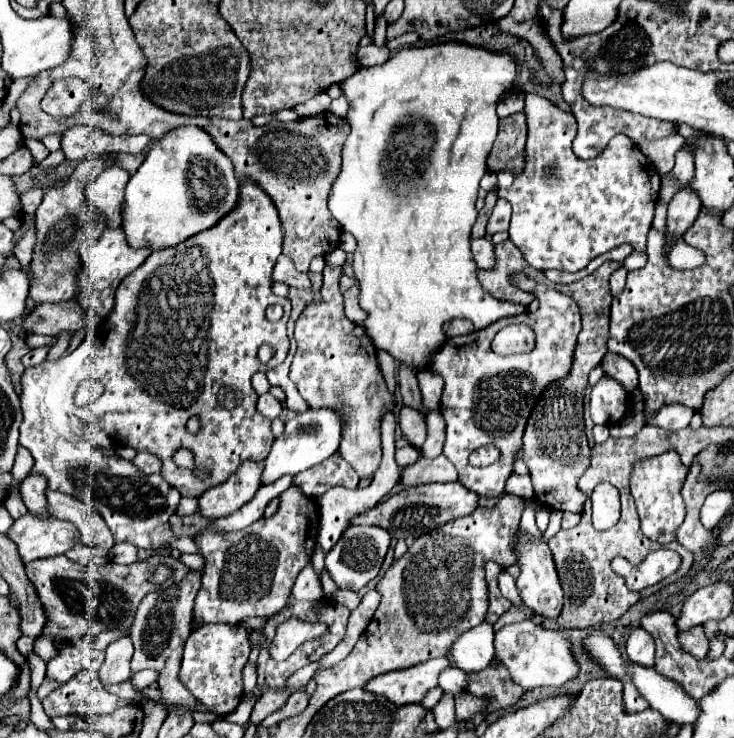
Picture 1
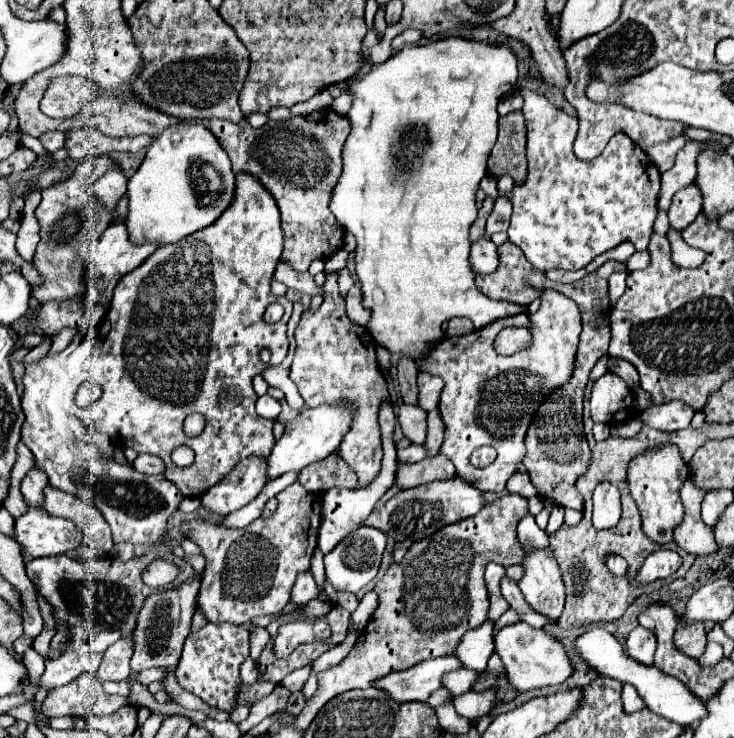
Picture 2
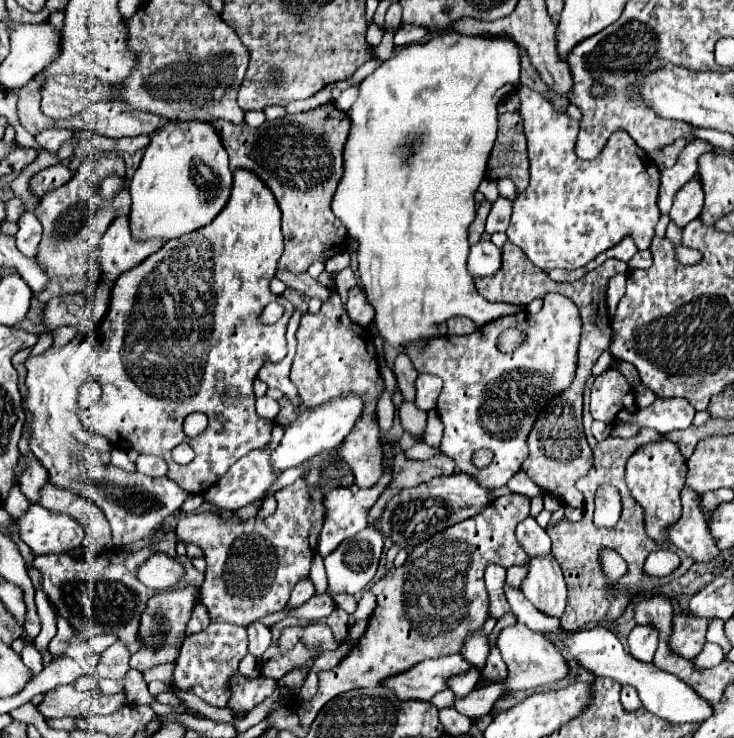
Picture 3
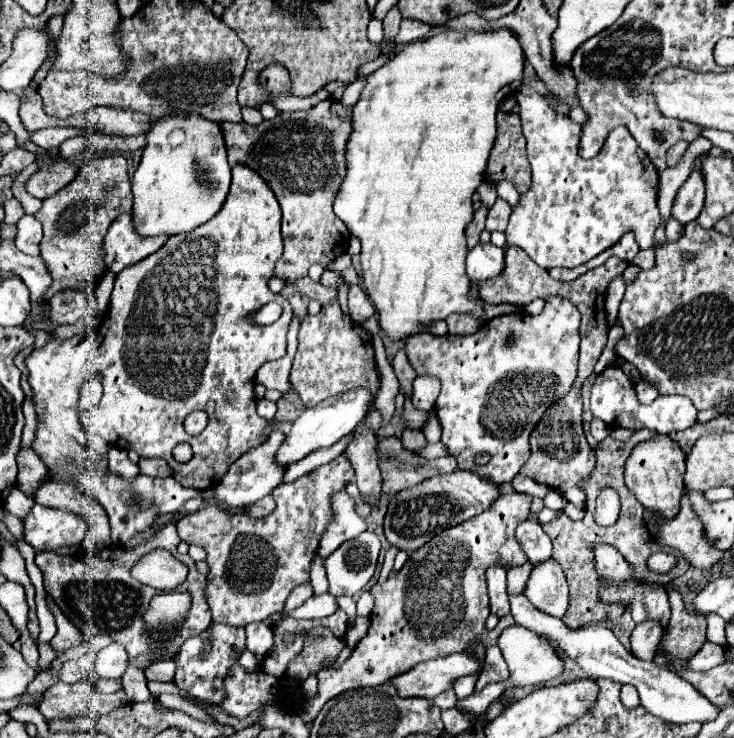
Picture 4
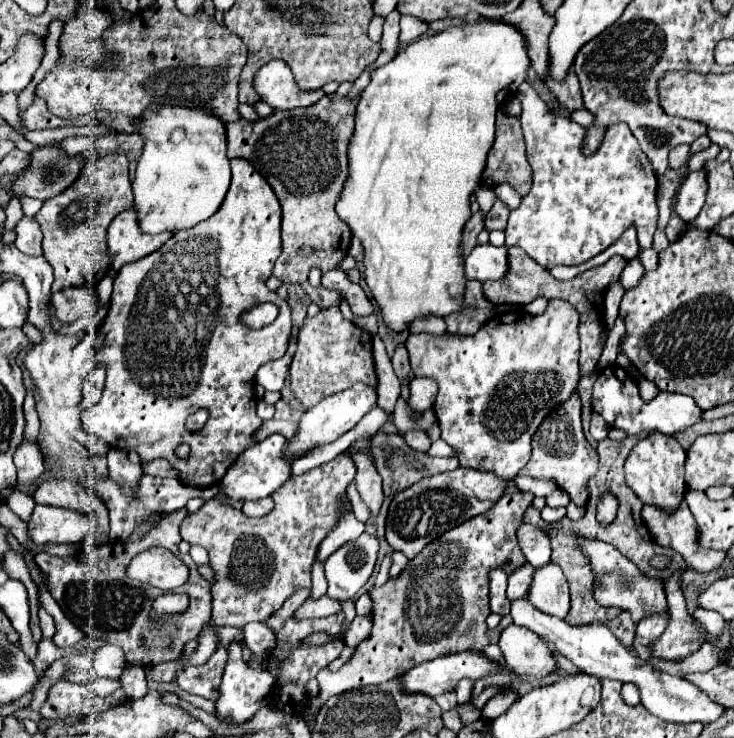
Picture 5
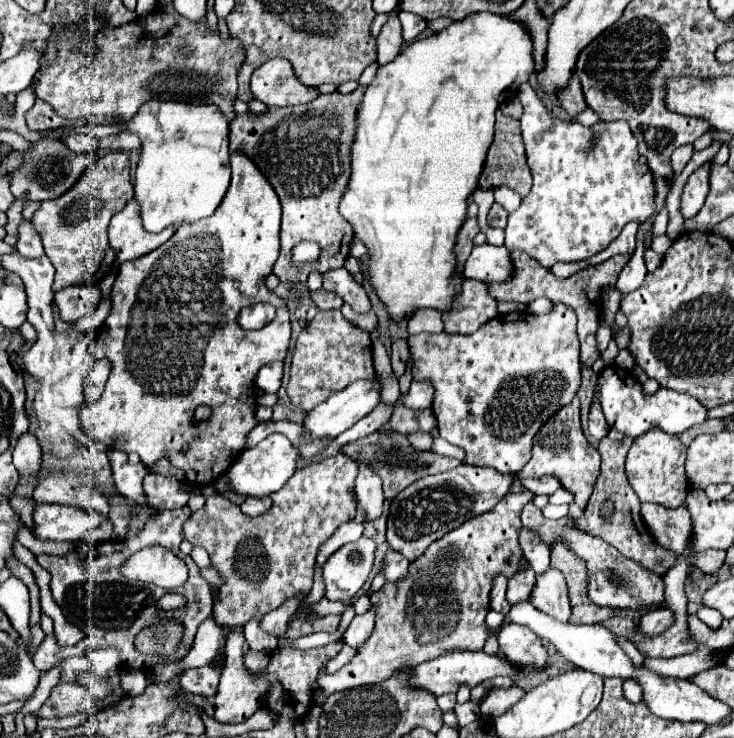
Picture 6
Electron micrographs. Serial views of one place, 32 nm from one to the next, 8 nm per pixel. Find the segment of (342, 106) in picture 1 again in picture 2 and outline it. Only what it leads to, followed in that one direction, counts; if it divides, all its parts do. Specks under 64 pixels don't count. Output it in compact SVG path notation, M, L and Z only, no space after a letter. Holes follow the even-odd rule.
M344 90L344 92L332 102L332 110L336 110L338 114L346 114L348 108L350 108L350 104L352 104L352 92Z

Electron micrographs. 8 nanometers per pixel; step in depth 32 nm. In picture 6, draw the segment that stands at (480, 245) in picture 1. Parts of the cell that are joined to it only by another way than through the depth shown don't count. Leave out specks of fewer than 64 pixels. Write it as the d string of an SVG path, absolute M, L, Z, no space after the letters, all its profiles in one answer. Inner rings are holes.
M474 246L464 266L464 276L482 282L508 282L512 278L512 256L506 246Z

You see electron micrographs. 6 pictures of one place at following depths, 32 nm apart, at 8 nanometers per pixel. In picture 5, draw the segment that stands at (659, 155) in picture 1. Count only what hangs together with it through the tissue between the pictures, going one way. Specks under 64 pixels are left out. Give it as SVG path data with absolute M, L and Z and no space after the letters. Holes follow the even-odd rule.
M680 144L670 152L670 168L682 168L690 158L690 146Z

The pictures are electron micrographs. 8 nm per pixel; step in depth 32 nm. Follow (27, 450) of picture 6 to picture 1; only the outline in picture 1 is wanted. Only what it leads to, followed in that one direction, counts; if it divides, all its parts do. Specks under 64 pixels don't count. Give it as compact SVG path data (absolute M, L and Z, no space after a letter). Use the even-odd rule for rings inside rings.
M28 474L20 486L20 494L22 494L22 500L26 504L26 508L34 514L42 514L42 516L50 516L48 510L46 510L46 496L44 496L44 490L46 490L46 480L44 476L32 476Z

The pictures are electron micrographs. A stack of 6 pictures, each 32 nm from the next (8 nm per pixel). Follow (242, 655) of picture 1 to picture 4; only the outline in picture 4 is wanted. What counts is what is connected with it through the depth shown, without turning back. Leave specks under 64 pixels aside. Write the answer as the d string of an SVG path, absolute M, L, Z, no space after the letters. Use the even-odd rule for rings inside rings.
M212 624L206 632L202 632L200 636L194 636L190 640L184 642L180 654L176 656L176 678L174 682L178 684L178 688L182 688L184 692L188 692L190 696L196 696L196 698L202 698L210 704L220 704L222 698L224 698L224 690L222 690L222 680L228 672L228 668L234 664L236 660L236 654L234 654L234 648L240 650L240 654L244 652L246 648L246 634L244 634L244 628L236 628L236 626L228 626L228 624ZM210 638L212 640L212 652L206 654L202 660L198 658L200 656L200 650L202 650L202 642Z

